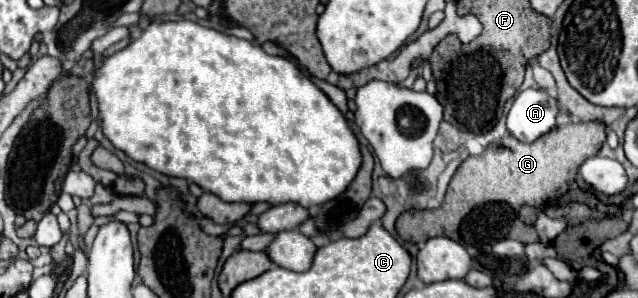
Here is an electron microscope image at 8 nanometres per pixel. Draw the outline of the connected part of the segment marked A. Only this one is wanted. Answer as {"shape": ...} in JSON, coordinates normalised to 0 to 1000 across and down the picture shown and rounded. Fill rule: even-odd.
{"shape":[[[848,295],[820,302],[795,383],[795,436],[817,477],[835,477],[873,423],[873,383],[870,322]]]}

